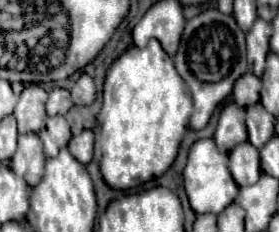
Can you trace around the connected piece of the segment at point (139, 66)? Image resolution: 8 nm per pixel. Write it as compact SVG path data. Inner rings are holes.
M157 39L145 49L129 47L107 71L101 125L101 173L109 187L128 190L161 177L177 157L179 143L187 131L193 101L185 81L173 67L173 59Z

